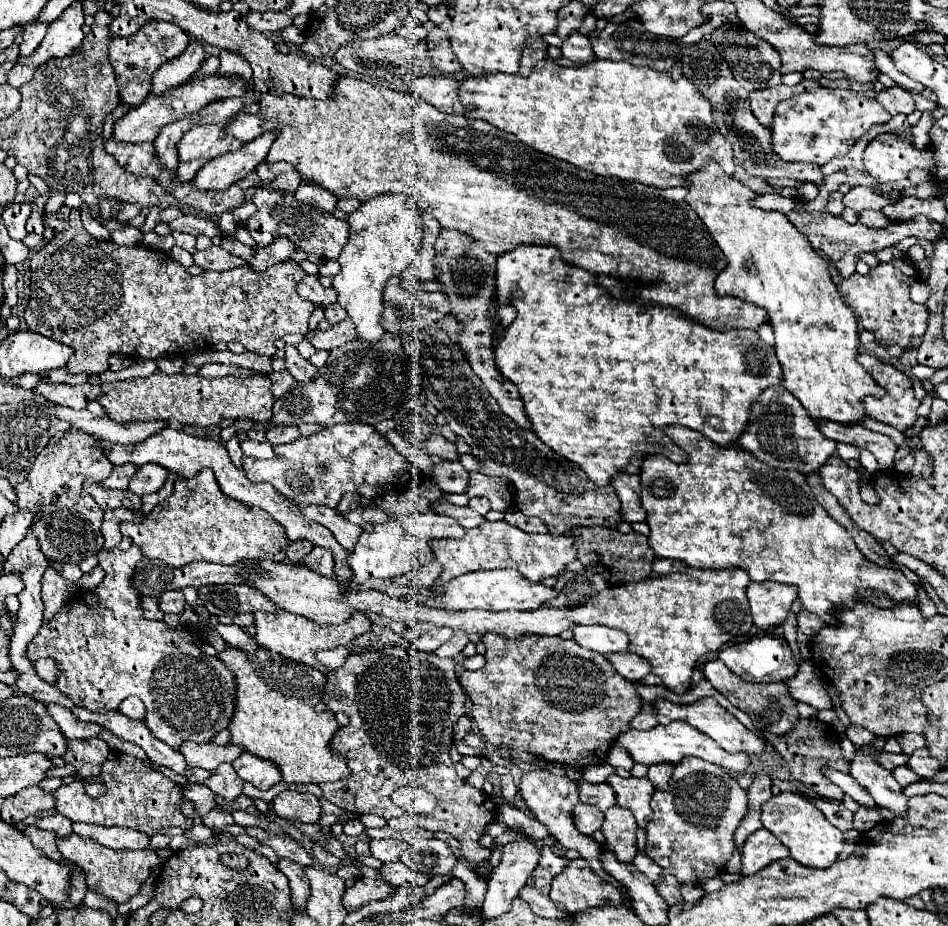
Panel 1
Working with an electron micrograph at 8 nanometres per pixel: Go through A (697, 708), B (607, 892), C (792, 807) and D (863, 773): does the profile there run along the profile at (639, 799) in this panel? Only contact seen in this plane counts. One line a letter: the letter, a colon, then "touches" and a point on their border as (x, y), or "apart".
A: apart
B: apart
C: apart
D: apart

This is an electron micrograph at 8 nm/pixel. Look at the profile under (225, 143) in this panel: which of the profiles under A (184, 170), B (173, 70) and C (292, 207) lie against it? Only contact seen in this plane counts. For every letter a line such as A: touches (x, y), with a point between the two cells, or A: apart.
A: touches (193, 159)
B: apart
C: apart

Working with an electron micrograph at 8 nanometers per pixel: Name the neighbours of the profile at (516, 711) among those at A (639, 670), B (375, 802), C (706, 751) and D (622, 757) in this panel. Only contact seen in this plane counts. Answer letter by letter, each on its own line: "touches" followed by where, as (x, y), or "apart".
A: touches (615, 670)
B: touches (459, 682)
C: touches (620, 733)
D: touches (609, 752)

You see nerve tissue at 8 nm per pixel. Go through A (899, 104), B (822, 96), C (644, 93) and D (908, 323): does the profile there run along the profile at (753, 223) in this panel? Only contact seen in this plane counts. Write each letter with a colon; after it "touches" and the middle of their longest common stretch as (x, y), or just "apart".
A: apart
B: apart
C: touches (708, 166)
D: touches (849, 307)

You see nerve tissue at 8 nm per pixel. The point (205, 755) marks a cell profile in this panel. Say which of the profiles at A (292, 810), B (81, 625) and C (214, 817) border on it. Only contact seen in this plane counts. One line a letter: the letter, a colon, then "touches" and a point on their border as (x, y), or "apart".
A: apart
B: touches (194, 742)
C: apart

